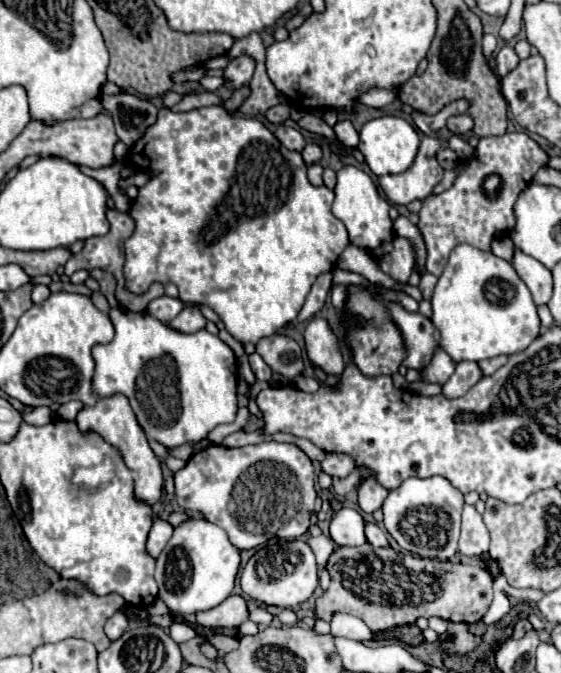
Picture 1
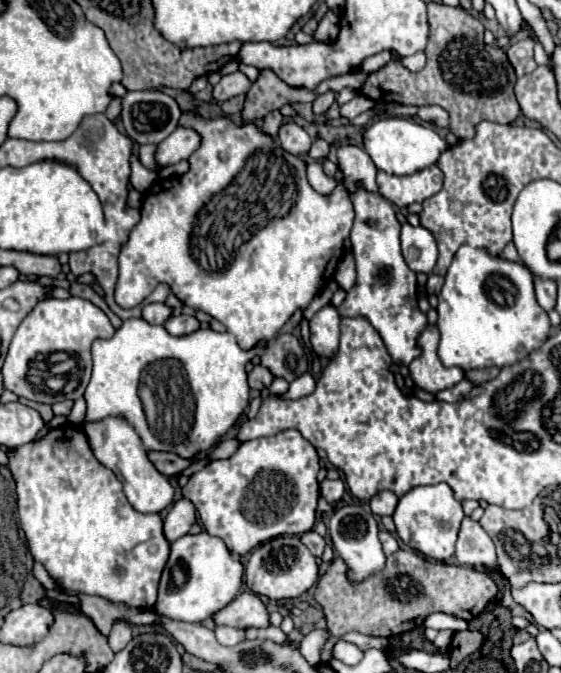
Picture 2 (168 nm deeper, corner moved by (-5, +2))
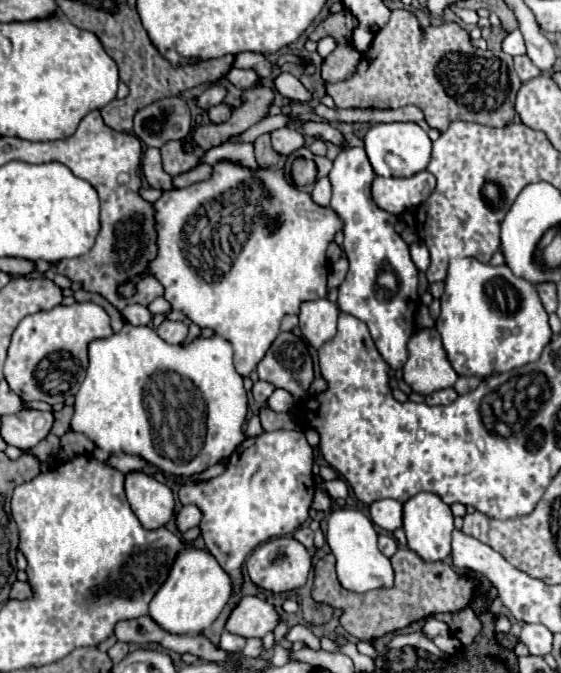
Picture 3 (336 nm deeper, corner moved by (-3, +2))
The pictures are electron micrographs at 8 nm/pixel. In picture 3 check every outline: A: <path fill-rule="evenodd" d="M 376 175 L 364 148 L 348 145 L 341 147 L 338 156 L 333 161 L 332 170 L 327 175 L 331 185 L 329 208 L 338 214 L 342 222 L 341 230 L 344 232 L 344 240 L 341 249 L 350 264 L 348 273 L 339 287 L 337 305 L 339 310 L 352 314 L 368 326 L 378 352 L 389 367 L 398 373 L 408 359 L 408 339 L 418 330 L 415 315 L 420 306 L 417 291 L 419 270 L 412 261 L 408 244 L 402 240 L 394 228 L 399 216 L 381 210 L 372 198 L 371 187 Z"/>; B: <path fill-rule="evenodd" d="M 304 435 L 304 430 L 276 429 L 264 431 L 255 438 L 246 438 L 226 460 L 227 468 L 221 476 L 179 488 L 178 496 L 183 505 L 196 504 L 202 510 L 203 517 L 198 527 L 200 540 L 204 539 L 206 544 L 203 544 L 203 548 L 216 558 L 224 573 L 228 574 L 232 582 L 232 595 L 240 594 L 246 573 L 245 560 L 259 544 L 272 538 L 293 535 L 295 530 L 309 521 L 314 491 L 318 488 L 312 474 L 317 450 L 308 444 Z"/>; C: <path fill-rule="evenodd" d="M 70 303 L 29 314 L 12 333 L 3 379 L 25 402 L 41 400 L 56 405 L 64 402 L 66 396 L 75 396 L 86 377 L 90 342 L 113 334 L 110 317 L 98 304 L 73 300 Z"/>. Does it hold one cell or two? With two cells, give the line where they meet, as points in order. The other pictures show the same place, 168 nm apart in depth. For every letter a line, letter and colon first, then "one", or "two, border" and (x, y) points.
A: one
B: one
C: one

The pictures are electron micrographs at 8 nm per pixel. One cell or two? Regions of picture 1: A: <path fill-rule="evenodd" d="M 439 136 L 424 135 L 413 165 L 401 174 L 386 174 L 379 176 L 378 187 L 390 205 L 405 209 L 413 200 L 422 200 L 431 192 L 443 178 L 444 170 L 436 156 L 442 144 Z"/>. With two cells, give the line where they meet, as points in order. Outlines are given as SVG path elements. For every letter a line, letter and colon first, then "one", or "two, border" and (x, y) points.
A: one

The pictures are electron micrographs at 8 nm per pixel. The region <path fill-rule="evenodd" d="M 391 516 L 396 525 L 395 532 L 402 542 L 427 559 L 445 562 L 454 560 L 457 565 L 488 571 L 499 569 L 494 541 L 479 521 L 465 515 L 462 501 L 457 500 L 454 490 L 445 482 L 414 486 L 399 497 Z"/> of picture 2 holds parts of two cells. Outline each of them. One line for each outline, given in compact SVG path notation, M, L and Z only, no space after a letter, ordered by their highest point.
M445 482L434 485L414 486L399 497L392 513L395 532L404 544L427 559L450 562L454 560L455 545L462 519L465 518L462 501L457 500L454 490Z
M465 515L455 545L454 562L457 565L499 569L495 544L480 522Z

